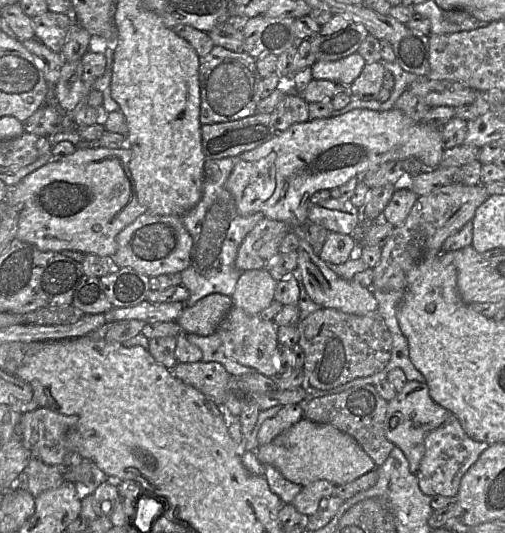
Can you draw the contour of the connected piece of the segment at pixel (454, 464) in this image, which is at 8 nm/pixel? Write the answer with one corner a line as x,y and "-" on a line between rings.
450,413
444,423
425,437
425,451
416,473
421,491
431,497
442,495
455,498
462,477
488,447
489,444
486,442
471,439
463,430
456,415

